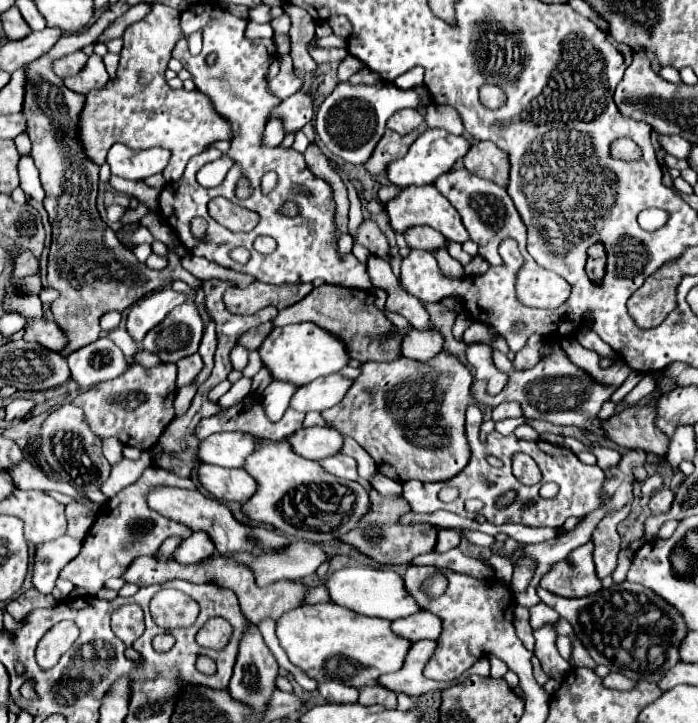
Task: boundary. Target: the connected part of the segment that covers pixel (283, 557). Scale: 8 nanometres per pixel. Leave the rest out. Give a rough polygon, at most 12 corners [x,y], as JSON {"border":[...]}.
{"border":[[294,540],[288,550],[228,554],[250,566],[260,586],[302,580],[330,556],[318,544]]}

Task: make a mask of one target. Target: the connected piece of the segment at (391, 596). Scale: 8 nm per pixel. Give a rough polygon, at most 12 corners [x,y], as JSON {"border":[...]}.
{"border":[[378,568],[336,570],[332,602],[398,620],[422,608],[402,576]]}

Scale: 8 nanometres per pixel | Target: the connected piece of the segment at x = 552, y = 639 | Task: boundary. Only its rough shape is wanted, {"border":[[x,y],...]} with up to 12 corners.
{"border":[[548,622],[534,630],[534,656],[550,678],[562,680],[570,664],[556,648],[558,632]]}

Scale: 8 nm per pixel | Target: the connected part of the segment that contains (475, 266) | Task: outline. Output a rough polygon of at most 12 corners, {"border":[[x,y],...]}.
{"border":[[474,256],[464,272],[468,276],[484,274],[490,264],[482,256]]}

